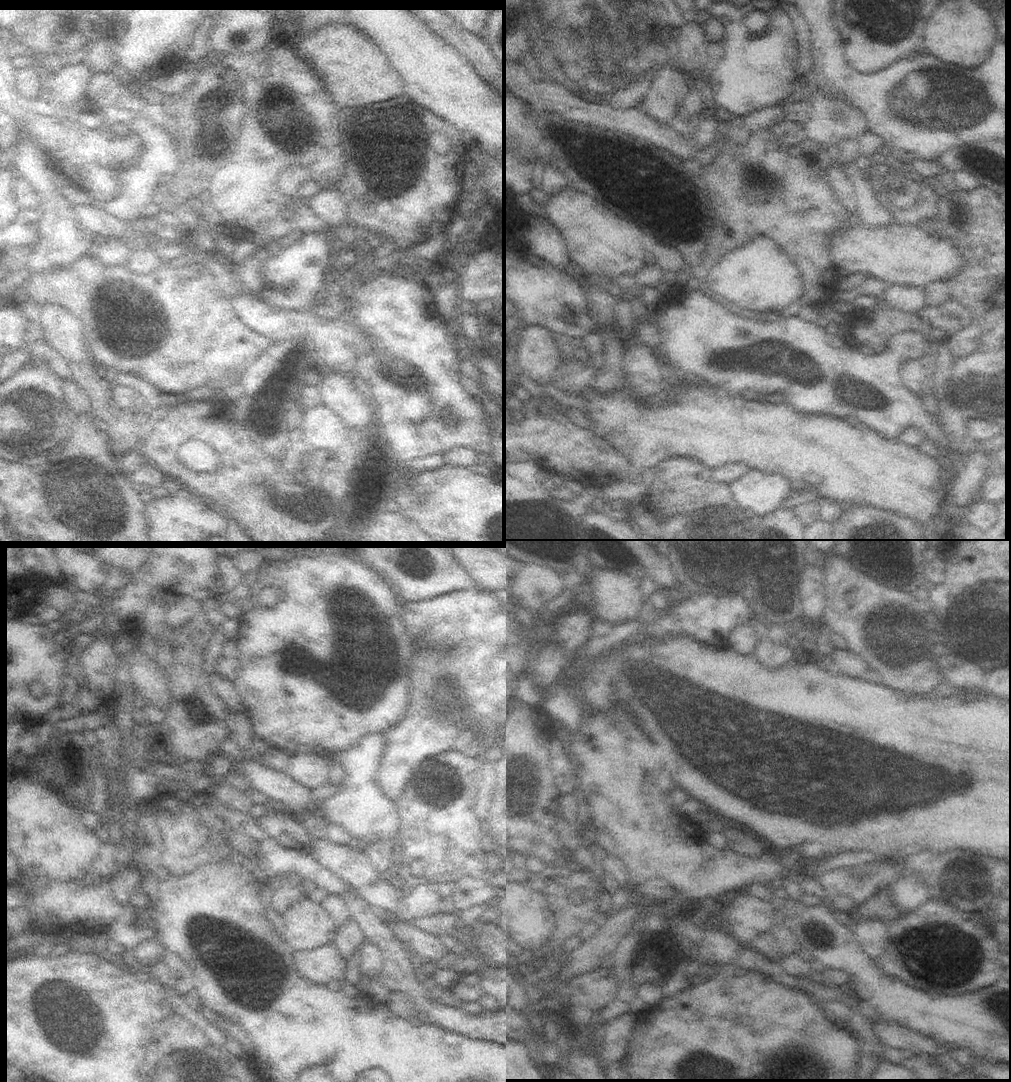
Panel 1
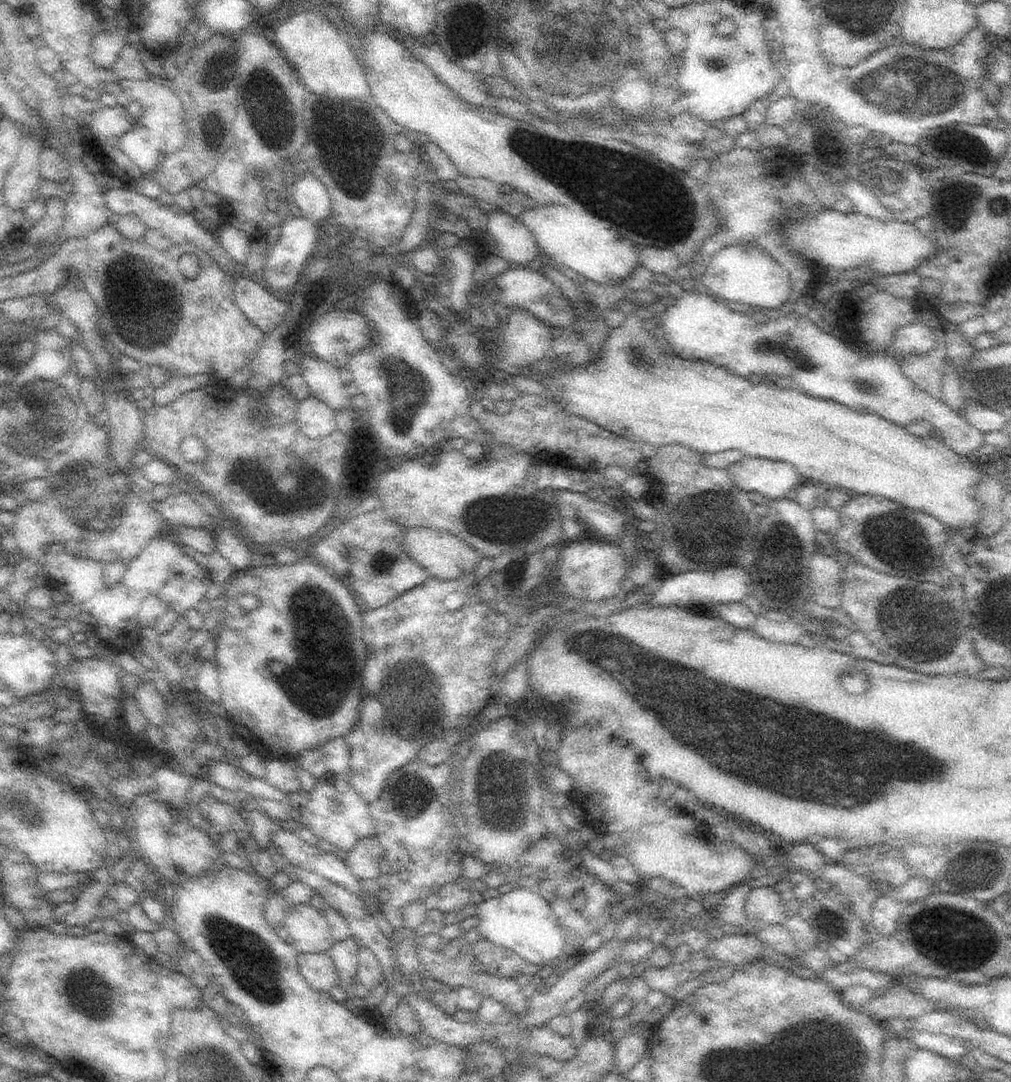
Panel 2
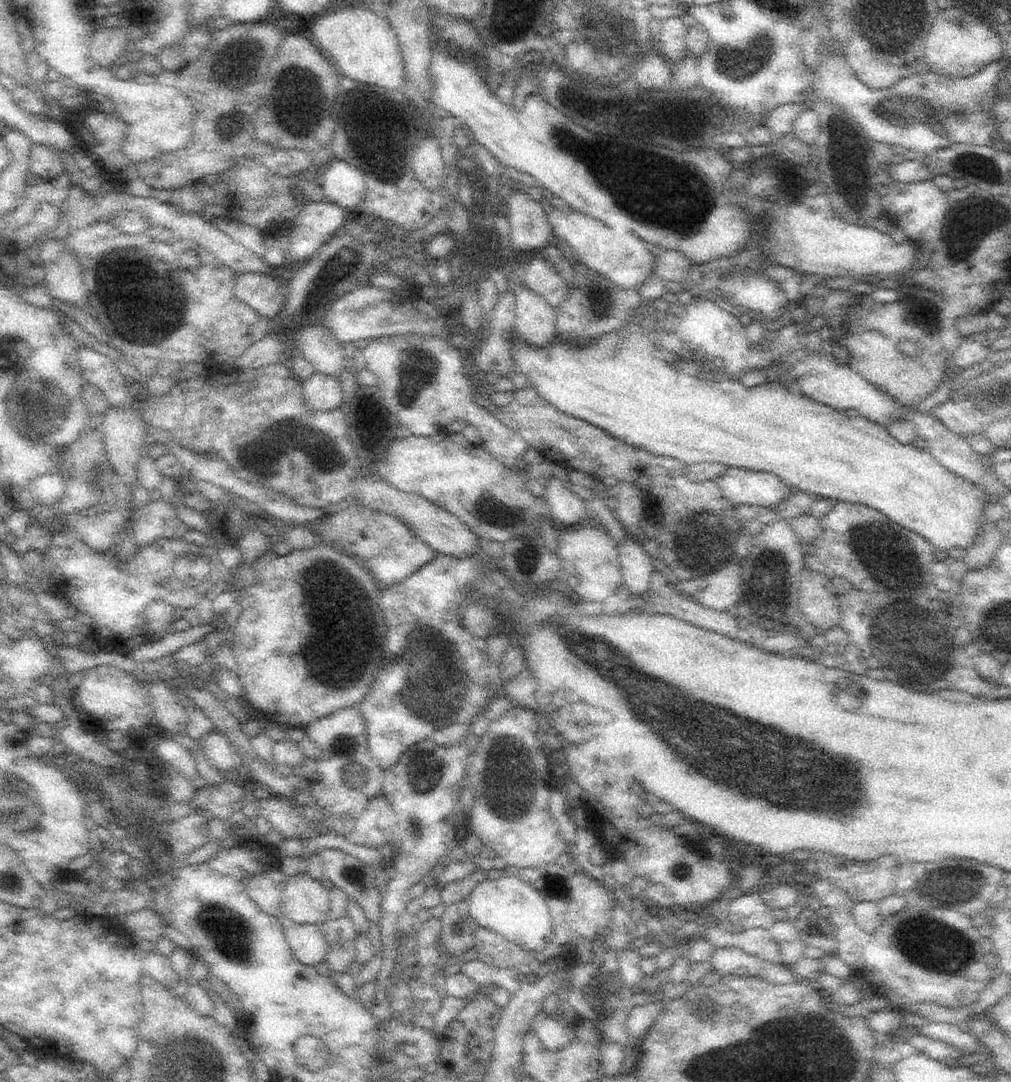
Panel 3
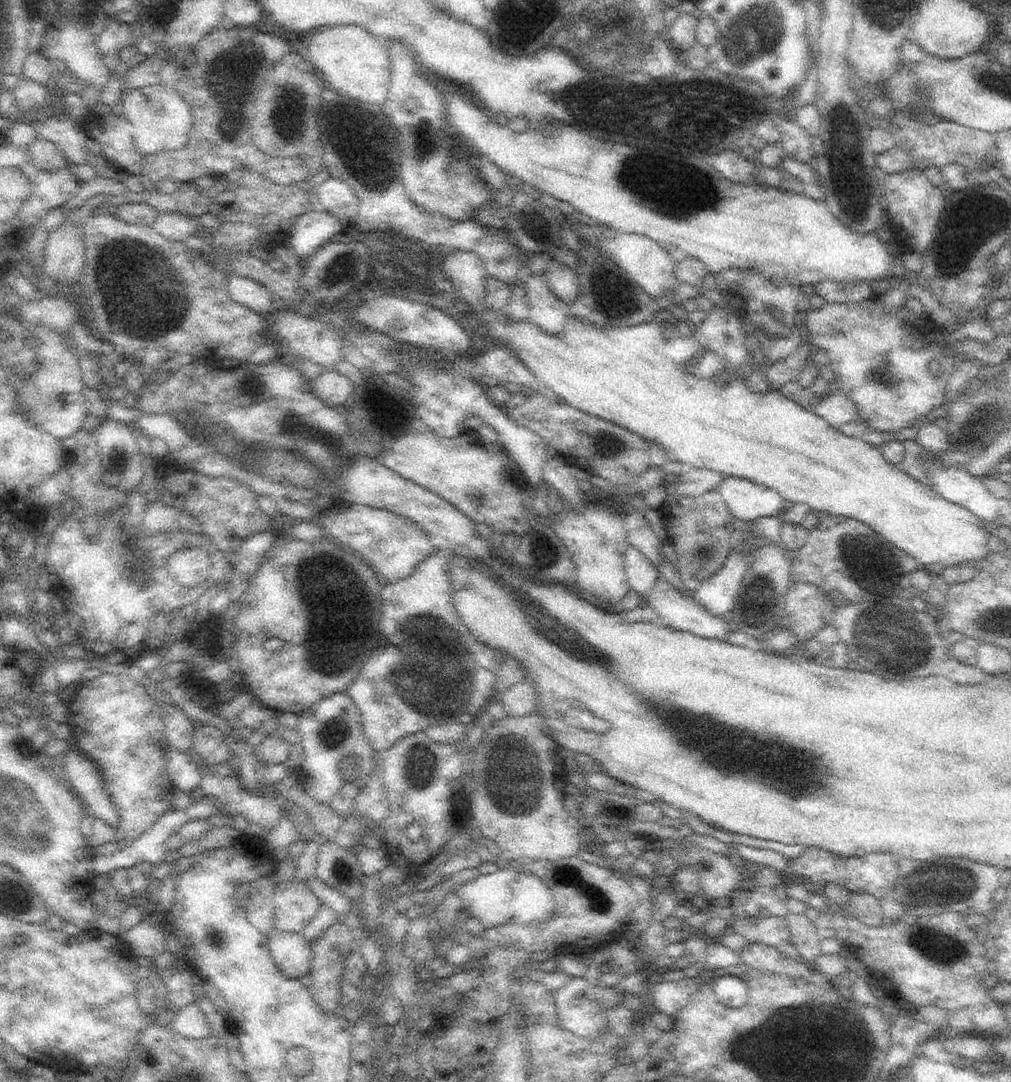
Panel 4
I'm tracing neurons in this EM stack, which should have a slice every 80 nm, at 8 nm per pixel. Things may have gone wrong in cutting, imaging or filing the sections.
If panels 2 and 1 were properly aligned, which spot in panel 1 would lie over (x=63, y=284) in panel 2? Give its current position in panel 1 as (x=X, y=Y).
(x=45, y=300)

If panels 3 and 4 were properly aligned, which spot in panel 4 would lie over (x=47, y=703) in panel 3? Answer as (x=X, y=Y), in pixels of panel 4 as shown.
(x=42, y=711)

